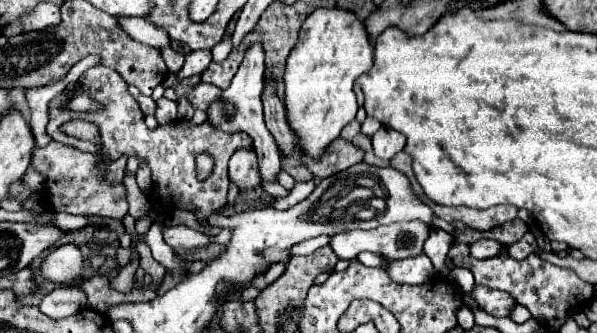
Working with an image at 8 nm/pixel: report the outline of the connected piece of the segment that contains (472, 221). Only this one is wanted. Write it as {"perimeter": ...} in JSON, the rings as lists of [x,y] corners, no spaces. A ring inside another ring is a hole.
{"perimeter":[[[428,201],[428,207],[434,211],[438,219],[444,219],[448,223],[460,221],[466,227],[480,229],[480,231],[490,231],[494,227],[504,225],[504,219],[512,219],[512,209],[514,205],[496,205],[490,209],[470,209],[470,207],[444,207],[444,205],[434,205]]]}

